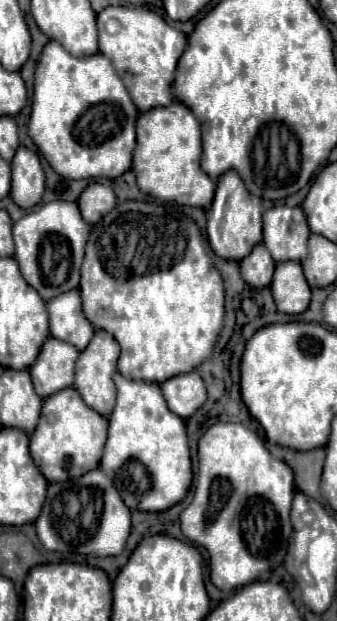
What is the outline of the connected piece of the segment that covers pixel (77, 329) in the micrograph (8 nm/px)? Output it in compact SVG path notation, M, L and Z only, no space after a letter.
M79 290L63 292L47 302L49 312L49 334L57 340L73 344L77 350L85 350L95 328L83 316Z

